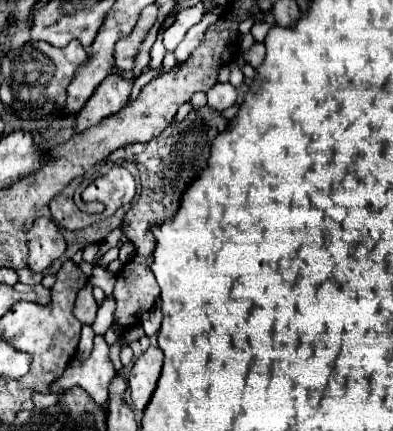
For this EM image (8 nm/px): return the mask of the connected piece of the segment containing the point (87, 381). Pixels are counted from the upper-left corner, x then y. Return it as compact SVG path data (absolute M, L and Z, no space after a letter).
M96 336L92 354L82 362L72 360L72 364L64 372L64 376L60 376L60 380L56 380L56 384L52 384L52 392L58 394L60 388L80 386L90 394L90 398L106 414L108 412L108 408L106 408L108 406L108 384L114 374L116 374L116 370L114 370L112 362L108 360L108 344L106 344L104 336Z

